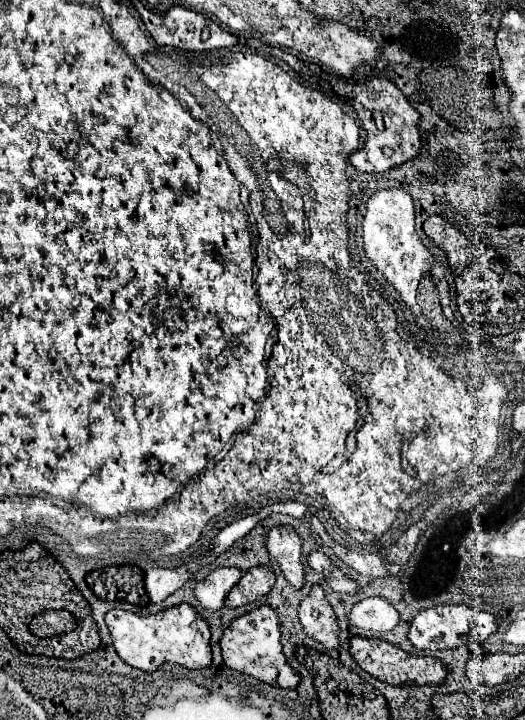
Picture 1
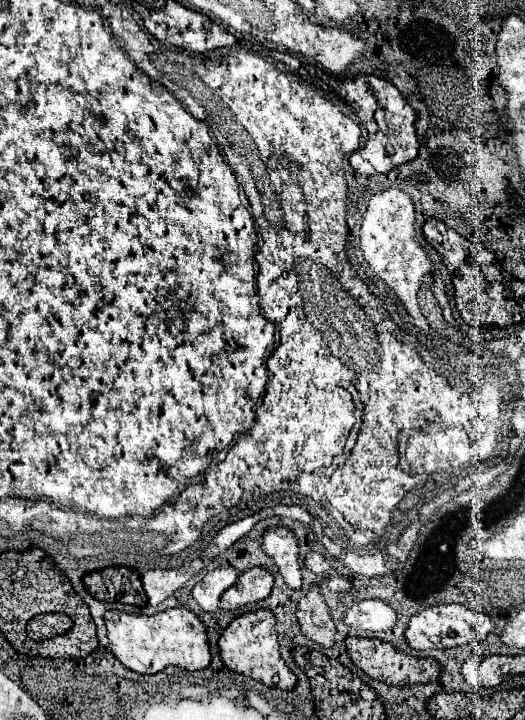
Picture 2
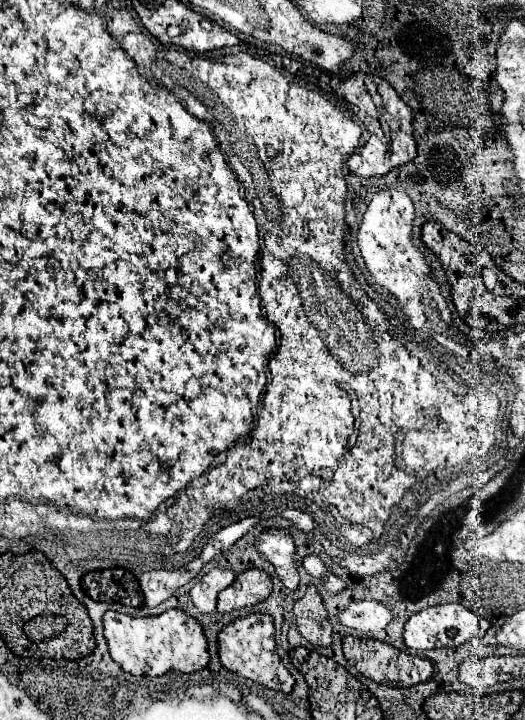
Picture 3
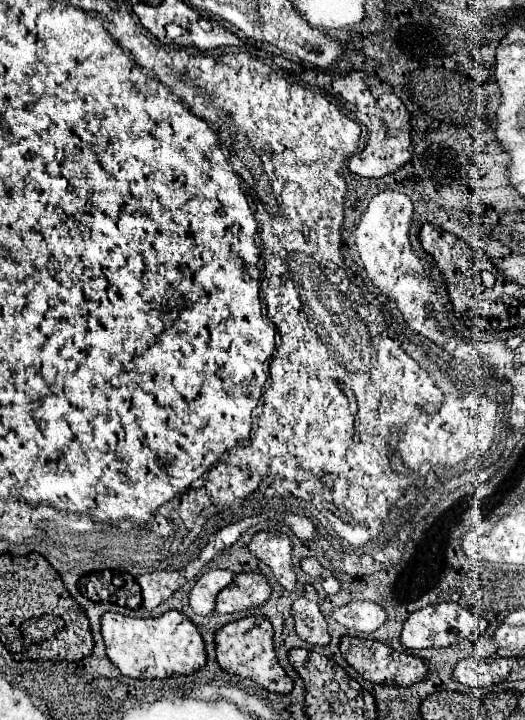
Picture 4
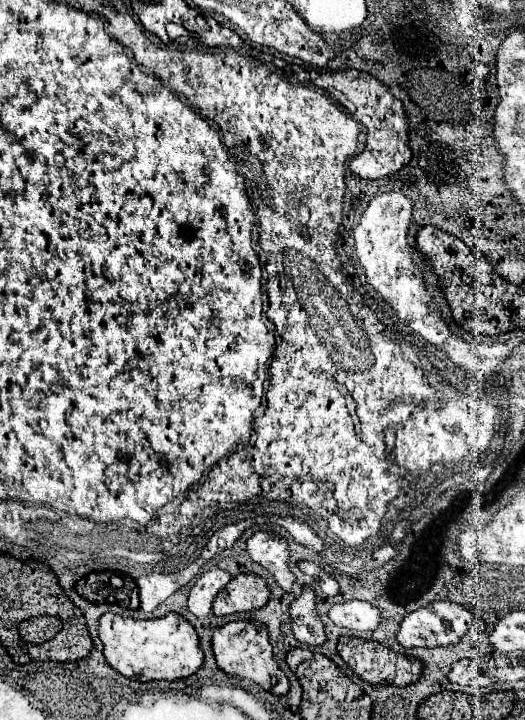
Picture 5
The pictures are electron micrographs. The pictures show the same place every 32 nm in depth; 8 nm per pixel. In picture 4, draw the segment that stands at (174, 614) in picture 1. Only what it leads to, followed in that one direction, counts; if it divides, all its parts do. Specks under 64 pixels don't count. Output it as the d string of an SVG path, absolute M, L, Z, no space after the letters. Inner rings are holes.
M168 610L158 618L130 618L116 612L102 616L102 636L108 658L122 674L132 678L166 678L172 674L192 674L206 664L204 638L198 626L178 610Z

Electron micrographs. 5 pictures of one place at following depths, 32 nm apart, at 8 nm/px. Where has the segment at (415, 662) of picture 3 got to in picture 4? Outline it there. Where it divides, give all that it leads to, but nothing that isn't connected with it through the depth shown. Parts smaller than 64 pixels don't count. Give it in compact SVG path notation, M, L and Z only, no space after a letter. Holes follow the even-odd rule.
M342 636L340 640L340 652L346 658L346 662L366 680L376 682L376 684L388 684L388 686L412 686L428 676L428 662L410 656L404 652L398 652L378 640L368 640L368 638L356 638L356 636Z

